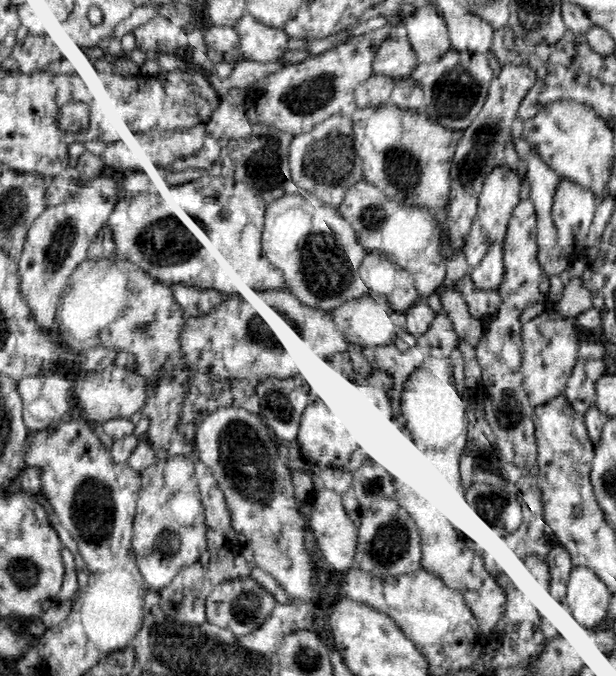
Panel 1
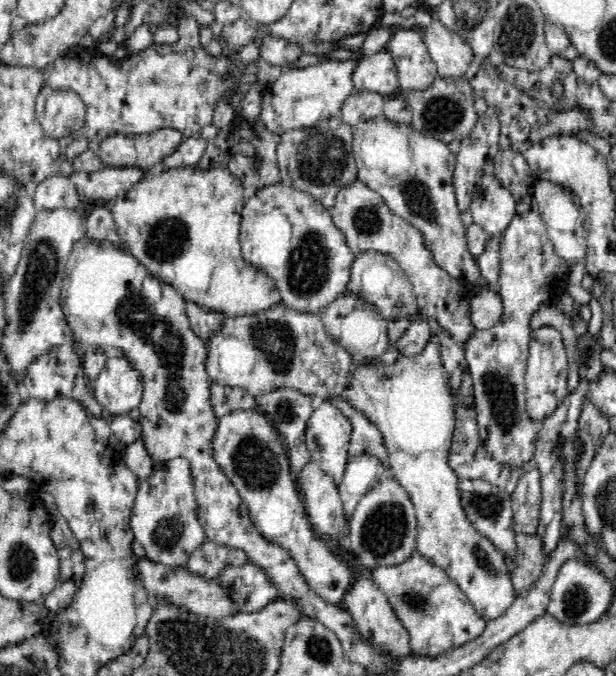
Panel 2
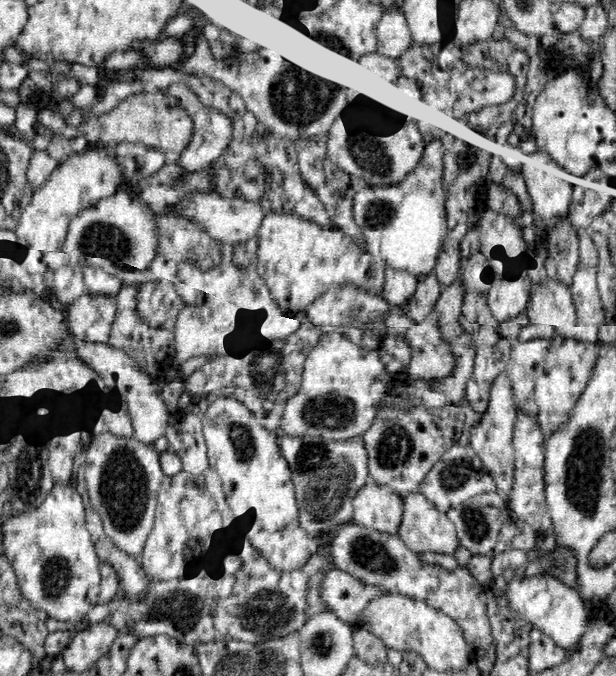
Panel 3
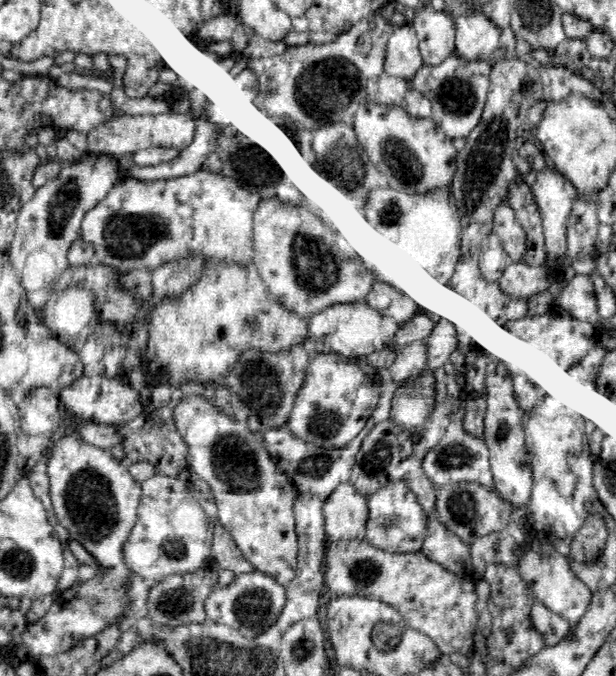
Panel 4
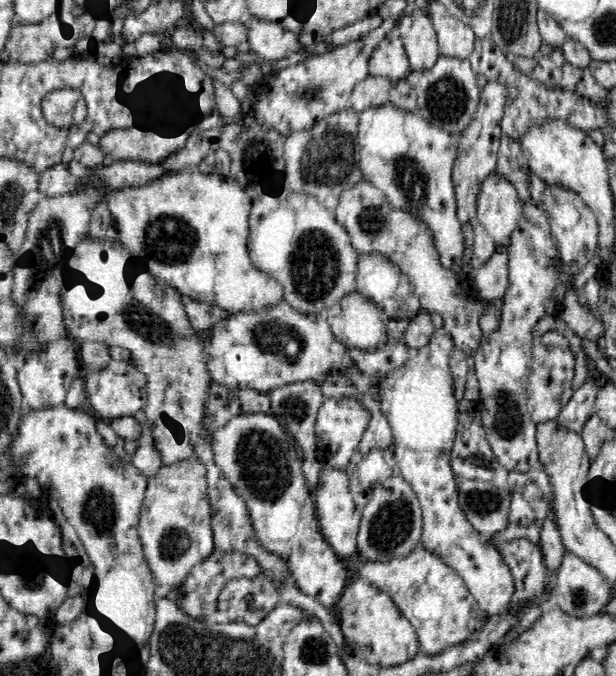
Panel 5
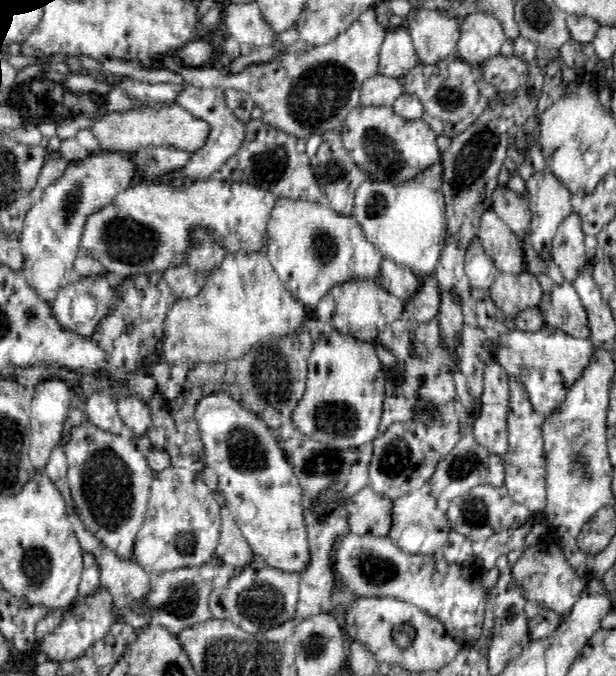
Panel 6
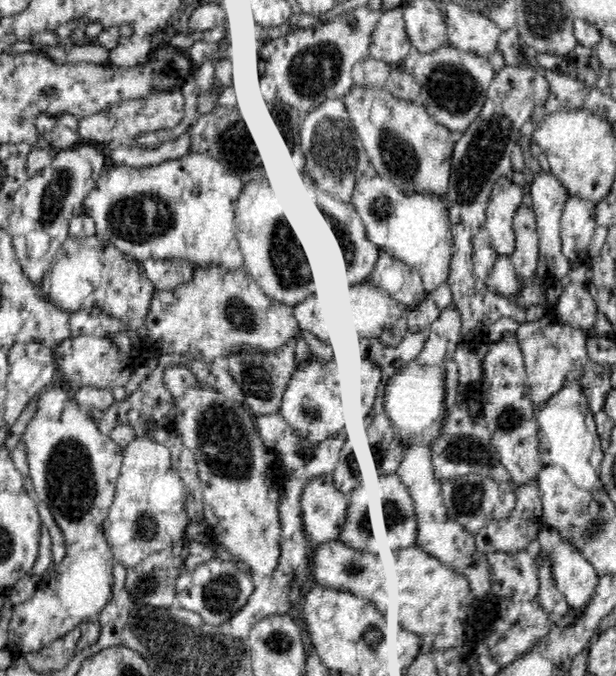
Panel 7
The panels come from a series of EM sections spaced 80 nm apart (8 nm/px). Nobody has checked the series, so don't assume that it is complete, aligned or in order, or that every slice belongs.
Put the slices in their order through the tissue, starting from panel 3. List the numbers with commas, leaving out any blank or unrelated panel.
3, 6, 4, 7, 1, 5, 2

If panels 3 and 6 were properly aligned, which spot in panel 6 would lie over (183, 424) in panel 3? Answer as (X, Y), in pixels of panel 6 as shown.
(176, 422)

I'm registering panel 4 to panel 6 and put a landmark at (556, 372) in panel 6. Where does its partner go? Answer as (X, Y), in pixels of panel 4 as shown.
(554, 352)

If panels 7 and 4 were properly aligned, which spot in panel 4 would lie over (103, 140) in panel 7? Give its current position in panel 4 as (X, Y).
(109, 159)

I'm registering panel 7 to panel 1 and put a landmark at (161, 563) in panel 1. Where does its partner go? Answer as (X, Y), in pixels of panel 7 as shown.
(134, 543)

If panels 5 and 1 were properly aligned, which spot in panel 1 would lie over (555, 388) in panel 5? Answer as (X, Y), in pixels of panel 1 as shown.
(549, 373)

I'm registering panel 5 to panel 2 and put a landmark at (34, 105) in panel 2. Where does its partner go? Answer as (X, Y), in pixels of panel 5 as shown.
(34, 101)

